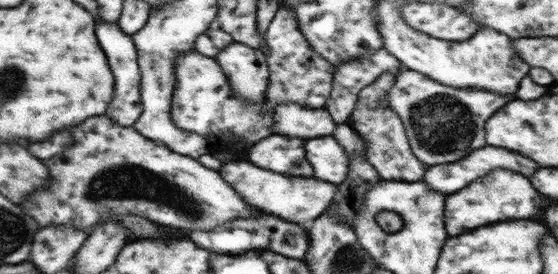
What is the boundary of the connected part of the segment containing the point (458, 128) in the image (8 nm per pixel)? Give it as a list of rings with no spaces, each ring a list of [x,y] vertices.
[[[406,67],[395,75],[395,83],[386,92],[386,105],[400,116],[412,152],[429,166],[460,161],[474,149],[484,147],[484,121],[514,99],[515,95],[502,97],[480,88],[453,88]]]

